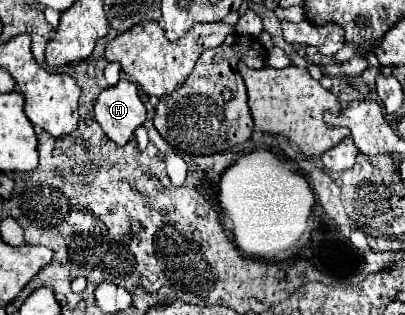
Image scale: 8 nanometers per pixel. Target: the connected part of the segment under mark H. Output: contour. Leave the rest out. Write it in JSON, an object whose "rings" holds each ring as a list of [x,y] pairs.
{"rings":[[[121,78],[115,86],[105,88],[95,100],[95,120],[117,146],[125,146],[145,118],[145,106],[131,80]]]}

